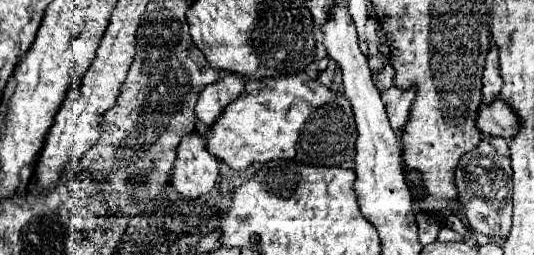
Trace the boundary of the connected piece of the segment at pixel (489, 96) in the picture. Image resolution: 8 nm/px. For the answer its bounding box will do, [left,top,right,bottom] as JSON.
[483,43,503,105]

